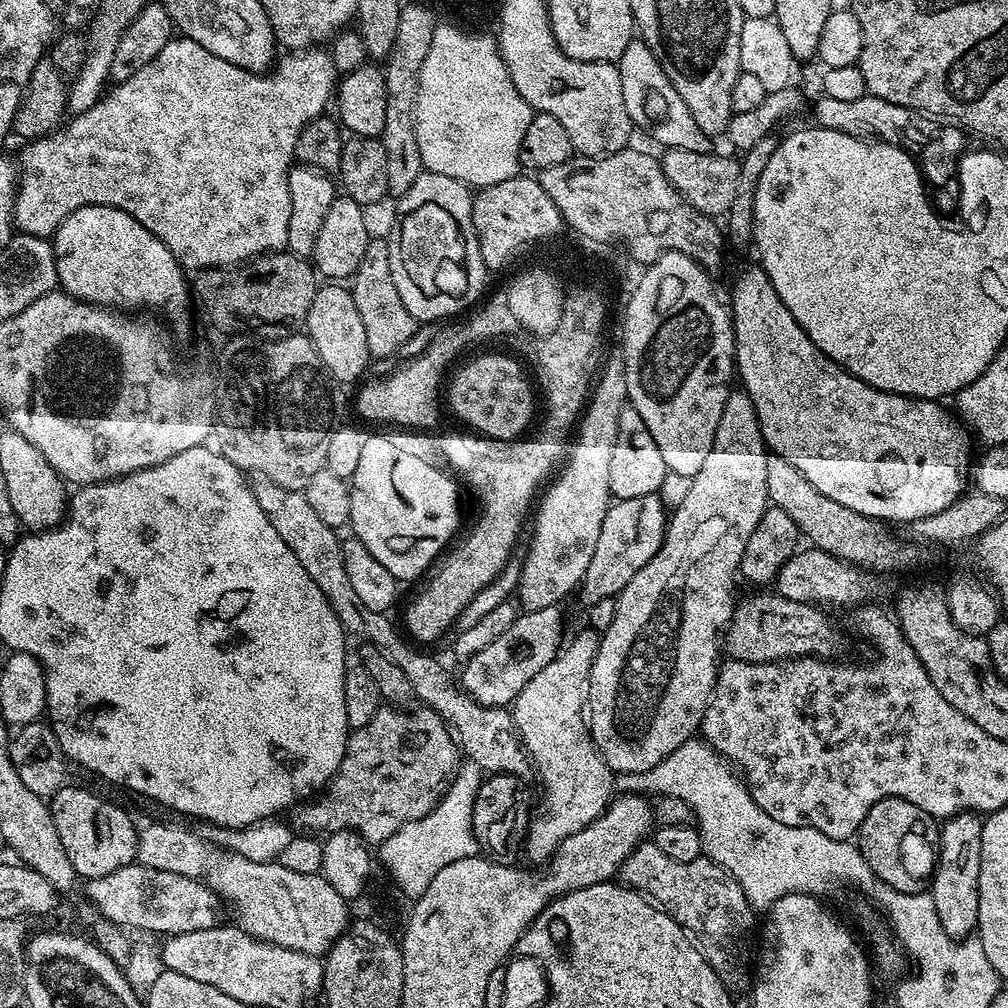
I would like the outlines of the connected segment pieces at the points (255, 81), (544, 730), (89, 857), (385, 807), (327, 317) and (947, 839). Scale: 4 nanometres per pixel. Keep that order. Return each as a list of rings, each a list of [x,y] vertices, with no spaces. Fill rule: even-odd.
[[[173,38],[158,50],[158,54],[138,74],[119,81],[116,89],[101,96],[96,105],[91,106],[84,114],[71,117],[64,127],[52,133],[51,136],[41,136],[33,139],[33,144],[24,148],[24,153],[18,156],[18,187],[16,189],[16,211],[14,224],[23,235],[51,237],[58,230],[58,226],[74,210],[91,204],[110,206],[118,210],[126,210],[150,234],[154,234],[174,254],[174,258],[185,269],[199,270],[201,268],[231,268],[239,266],[257,256],[270,252],[282,252],[287,249],[290,234],[290,186],[288,185],[288,170],[293,167],[296,154],[298,134],[316,116],[325,111],[324,103],[331,101],[334,96],[334,85],[337,83],[338,73],[334,70],[334,62],[327,51],[319,47],[307,50],[296,50],[291,54],[284,54],[275,61],[274,67],[261,74],[247,72],[230,62],[226,58],[218,58],[218,54],[210,54],[206,46],[198,46],[198,42]]]
[[[589,626],[582,628],[573,640],[571,637],[563,645],[560,655],[550,662],[550,666],[542,666],[542,670],[538,670],[538,674],[534,674],[534,678],[530,678],[526,686],[522,686],[518,698],[510,705],[512,721],[520,736],[520,742],[524,745],[524,751],[528,753],[534,772],[540,775],[541,786],[544,787],[540,809],[537,812],[535,809],[534,815],[529,819],[528,834],[522,845],[523,855],[528,855],[527,863],[532,866],[540,866],[547,862],[560,849],[566,838],[578,834],[578,830],[597,820],[614,799],[614,773],[610,766],[606,766],[603,756],[596,749],[585,716],[590,670],[600,649],[601,633]]]
[[[63,786],[50,797],[50,807],[58,838],[62,838],[66,858],[70,858],[77,877],[92,879],[114,874],[114,870],[135,861],[138,824],[128,817],[126,809],[88,788],[70,786]]]
[[[381,706],[374,716],[370,718],[370,722],[361,728],[351,729],[348,737],[348,745],[344,751],[344,757],[340,763],[340,768],[336,771],[335,776],[332,777],[331,782],[328,783],[328,787],[323,789],[315,798],[309,799],[307,802],[301,802],[291,809],[290,817],[292,816],[292,824],[296,827],[295,831],[297,833],[329,834],[346,830],[355,833],[363,840],[364,844],[368,846],[379,846],[384,840],[390,838],[400,827],[406,826],[407,823],[414,822],[416,819],[420,819],[434,810],[436,804],[439,803],[452,784],[452,780],[456,777],[457,769],[460,768],[462,764],[460,745],[456,743],[456,737],[452,735],[452,729],[444,723],[443,718],[434,710],[430,710],[423,706],[416,706],[413,712],[404,711],[408,710],[401,710],[396,706]]]
[[[328,282],[317,287],[312,305],[308,311],[308,322],[306,325],[306,335],[316,347],[316,353],[320,356],[321,365],[333,381],[341,380],[348,384],[351,380],[356,380],[364,372],[364,367],[370,363],[368,347],[366,346],[366,330],[362,327],[362,318],[358,315],[358,308],[354,306],[354,298],[347,287],[341,286],[336,282]]]
[[[962,812],[958,816],[949,816],[943,821],[940,830],[940,847],[936,857],[936,871],[932,873],[930,891],[934,898],[934,907],[942,922],[942,930],[954,940],[967,940],[977,931],[978,922],[978,874],[982,870],[982,820],[977,813]]]

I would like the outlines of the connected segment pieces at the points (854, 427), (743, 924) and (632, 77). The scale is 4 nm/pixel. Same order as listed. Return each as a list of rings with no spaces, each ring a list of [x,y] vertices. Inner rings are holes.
[[[759,266],[746,269],[737,280],[736,285],[733,286],[730,315],[732,333],[736,339],[734,368],[738,373],[738,380],[741,380],[739,383],[754,402],[754,410],[758,414],[758,422],[764,435],[765,445],[775,455],[786,458],[786,462],[790,462],[790,466],[794,466],[802,474],[806,474],[806,482],[810,482],[810,486],[814,486],[814,490],[822,490],[822,494],[826,494],[826,498],[834,498],[834,502],[838,502],[842,506],[850,506],[850,510],[858,510],[858,514],[873,516],[876,520],[885,522],[893,522],[892,520],[911,522],[930,518],[932,514],[942,514],[942,510],[946,510],[965,495],[964,471],[967,468],[969,471],[970,468],[970,460],[968,464],[968,436],[970,440],[970,432],[951,407],[943,408],[945,405],[939,400],[919,400],[913,396],[883,392],[862,382],[856,376],[851,376],[845,368],[839,368],[825,352],[818,350],[818,346],[814,346],[814,342],[804,333],[802,326],[798,326],[794,314],[790,314],[790,310],[786,310],[783,296],[778,294],[778,290],[774,290],[764,269]]]
[[[645,842],[637,844],[626,862],[622,862],[618,880],[643,892],[657,908],[681,924],[729,992],[749,991],[754,980],[752,931],[758,928],[758,912],[750,906],[746,894],[742,894],[742,886],[726,869],[703,854],[694,862],[674,862],[674,858],[662,854],[654,842]]]
[[[632,39],[616,65],[622,81],[622,96],[626,112],[639,131],[642,129],[650,134],[665,149],[676,148],[689,150],[691,153],[713,151],[713,137],[699,129],[694,116],[690,113],[690,108],[681,100],[681,95],[669,82],[669,76],[662,70],[655,54],[649,50],[643,40]]]

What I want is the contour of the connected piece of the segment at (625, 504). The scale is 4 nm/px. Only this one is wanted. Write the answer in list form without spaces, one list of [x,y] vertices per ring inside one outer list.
[[[651,492],[609,505],[594,555],[590,558],[590,564],[578,589],[583,607],[590,607],[603,598],[618,596],[630,584],[630,578],[634,578],[634,574],[642,570],[642,566],[646,566],[646,562],[650,562],[654,554],[658,554],[664,541],[664,532],[668,528],[666,508],[664,512],[664,504],[660,498],[657,493]]]

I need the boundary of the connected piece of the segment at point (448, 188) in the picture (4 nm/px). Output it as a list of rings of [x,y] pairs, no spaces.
[[[423,171],[418,178],[414,178],[414,186],[410,186],[410,190],[406,190],[406,194],[395,201],[396,229],[388,240],[390,274],[394,278],[394,286],[398,286],[398,298],[402,298],[402,306],[410,310],[417,322],[452,316],[481,299],[486,269],[472,225],[473,199],[473,189],[462,181]]]

